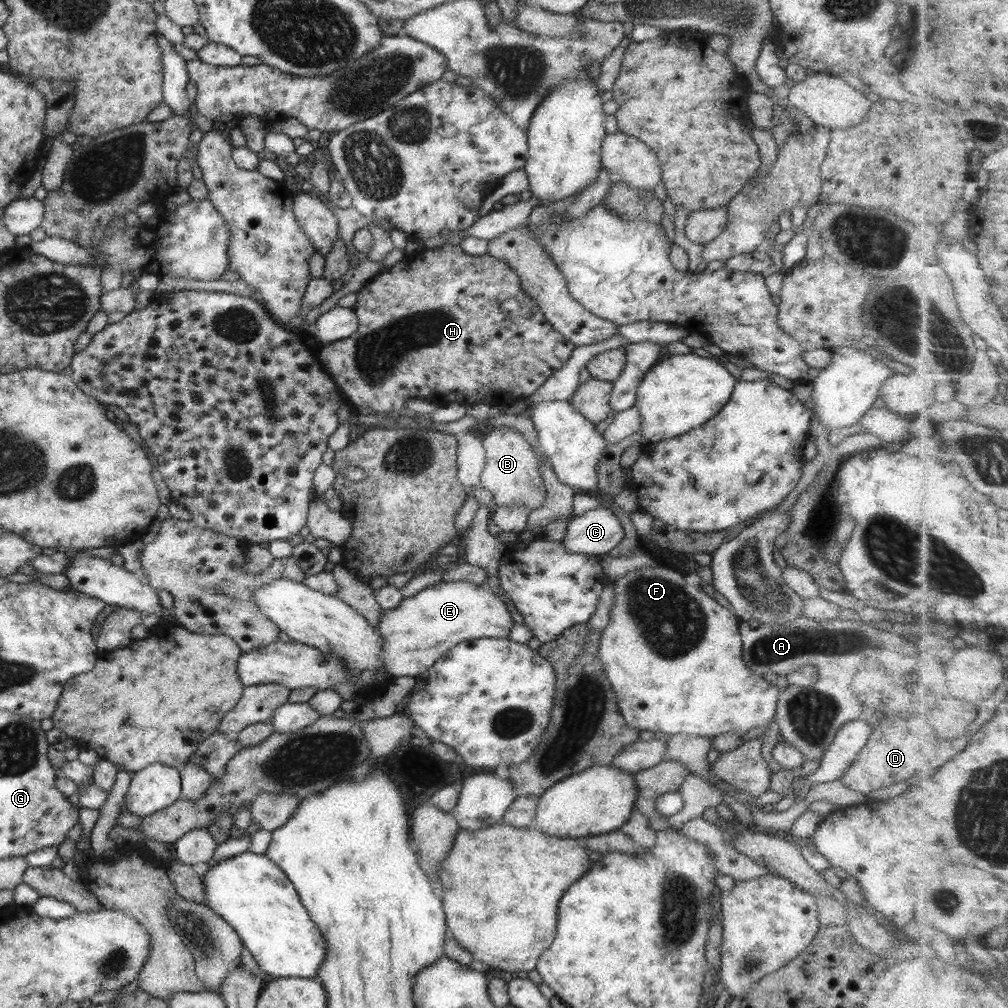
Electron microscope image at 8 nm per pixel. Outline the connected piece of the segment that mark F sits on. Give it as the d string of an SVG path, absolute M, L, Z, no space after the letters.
M655 566L643 567L629 571L622 577L613 582L614 586L614 603L610 612L610 619L607 626L600 631L600 642L598 657L605 671L608 673L612 691L614 692L617 708L623 720L633 728L639 730L649 730L649 732L663 732L667 735L685 733L695 736L714 737L724 732L747 733L750 728L763 728L769 724L776 711L776 702L780 693L774 685L763 681L762 676L749 671L744 665L741 657L741 639L738 624L741 621L735 614L728 609L721 607L713 597L709 597L700 588L690 586L685 583L683 576L667 567L659 568Z

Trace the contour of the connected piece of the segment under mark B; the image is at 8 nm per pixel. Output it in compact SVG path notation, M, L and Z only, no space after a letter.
M498 427L489 432L482 441L485 464L480 484L488 490L496 506L523 506L527 512L537 510L545 502L544 485L538 471L539 460L524 437L511 428Z

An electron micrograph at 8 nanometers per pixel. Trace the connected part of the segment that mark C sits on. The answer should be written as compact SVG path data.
M597 507L571 517L560 542L572 553L599 556L619 545L622 538L623 527L618 518L611 510Z

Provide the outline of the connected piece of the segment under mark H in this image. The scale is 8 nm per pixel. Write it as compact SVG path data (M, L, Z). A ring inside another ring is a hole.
M445 242L432 249L423 249L419 254L413 254L407 260L400 260L390 267L382 270L369 284L359 290L353 312L357 317L357 328L347 338L325 344L320 350L315 352L317 361L323 367L323 371L331 377L337 386L344 400L355 405L363 413L367 410L371 412L389 413L391 410L403 410L405 402L411 398L425 398L437 407L443 404L457 402L465 408L469 404L483 404L489 406L507 406L517 400L527 400L535 390L561 366L567 362L574 344L565 340L561 334L545 320L539 307L529 298L529 295L520 287L520 280L507 264L501 259L493 258L487 254L473 256L465 254L460 249L459 243Z

